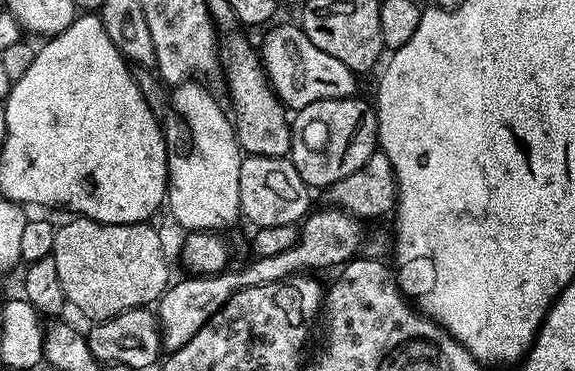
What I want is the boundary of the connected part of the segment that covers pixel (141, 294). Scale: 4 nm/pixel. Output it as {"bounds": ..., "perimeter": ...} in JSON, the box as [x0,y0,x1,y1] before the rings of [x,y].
{"bounds":[52,219,171,322],"perimeter":[[[73,219],[77,220],[69,220],[57,228],[52,254],[59,270],[59,282],[63,282],[65,299],[72,307],[74,304],[83,315],[90,316],[90,321],[100,322],[132,308],[152,305],[161,299],[171,283],[171,275],[161,236],[152,228],[152,223],[100,224],[98,220]]]}

